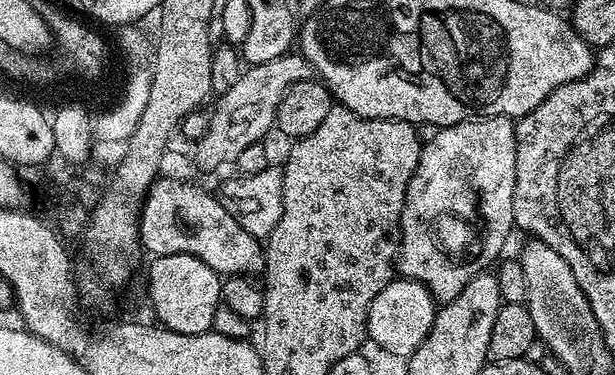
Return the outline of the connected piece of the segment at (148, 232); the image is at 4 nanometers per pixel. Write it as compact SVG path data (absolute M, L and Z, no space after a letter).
M155 179L150 190L147 191L145 199L140 204L138 216L138 238L141 246L151 251L151 256L160 255L191 255L204 265L212 268L219 277L231 275L244 275L247 277L258 277L264 271L264 247L257 239L253 239L241 225L234 220L224 209L222 200L210 195L202 187L193 187L182 179Z

